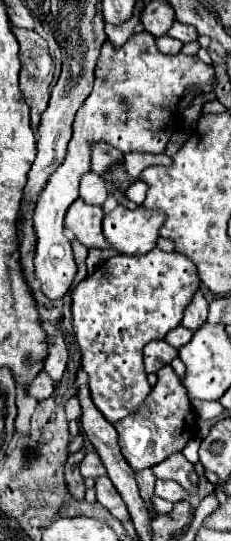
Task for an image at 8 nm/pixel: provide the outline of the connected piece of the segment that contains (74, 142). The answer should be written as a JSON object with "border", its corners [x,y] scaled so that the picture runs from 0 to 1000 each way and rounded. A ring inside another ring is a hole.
{"border":[[[597,59],[580,63],[537,85],[502,89],[485,78],[442,81],[442,96],[424,107],[416,122],[416,148],[407,148],[407,166],[355,192],[355,200],[329,211],[320,222],[320,248],[312,259],[294,262],[294,285],[260,311],[208,329],[208,340],[190,344],[190,355],[173,355],[156,370],[156,392],[147,392],[147,421],[156,421],[156,510],[182,521],[182,540],[216,555],[268,551],[329,510],[329,484],[312,473],[312,458],[294,440],[277,436],[277,399],[303,384],[303,377],[338,366],[338,340],[346,329],[390,318],[390,288],[398,288],[398,266],[424,262],[468,262],[494,274],[537,274],[537,285],[554,281],[649,281],[649,285],[701,285],[719,277],[719,266],[745,251],[745,237],[762,240],[771,222],[788,222],[788,207],[831,192],[831,185],[883,170],[909,166],[926,140],[926,126],[909,118],[883,118],[857,104],[805,104],[805,100],[762,100],[762,104],[719,104],[675,89],[675,74],[649,59]]]}

